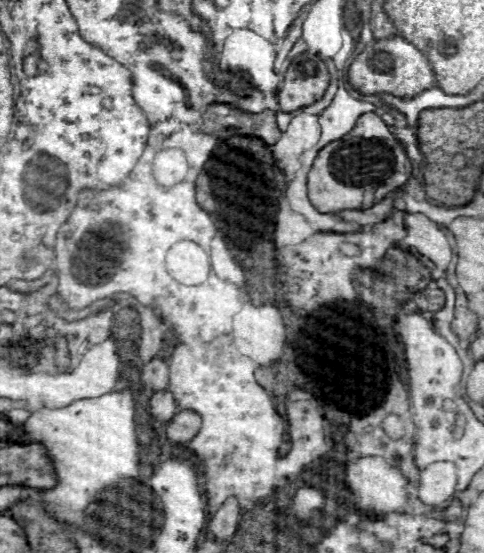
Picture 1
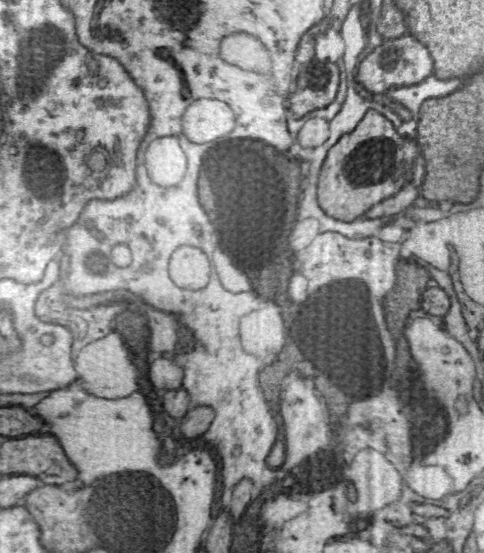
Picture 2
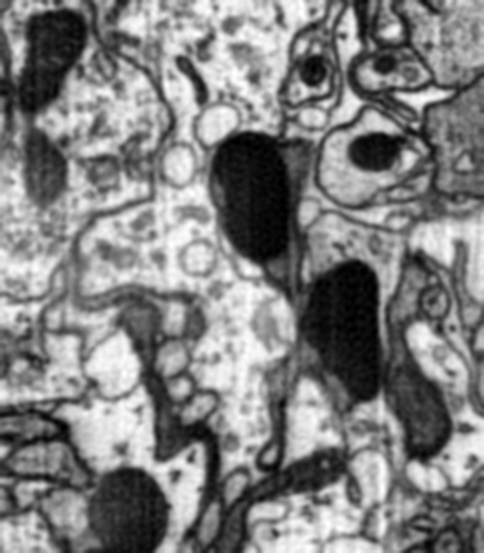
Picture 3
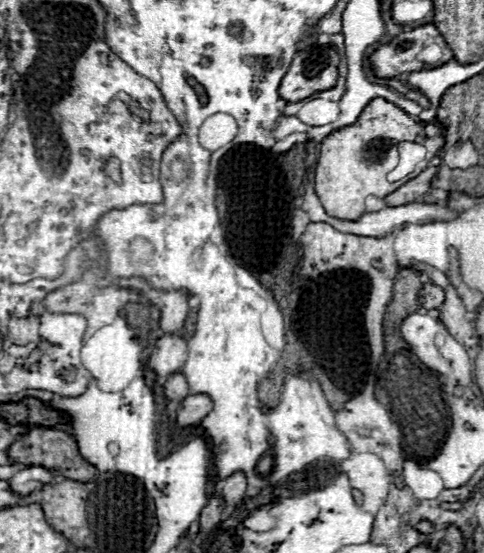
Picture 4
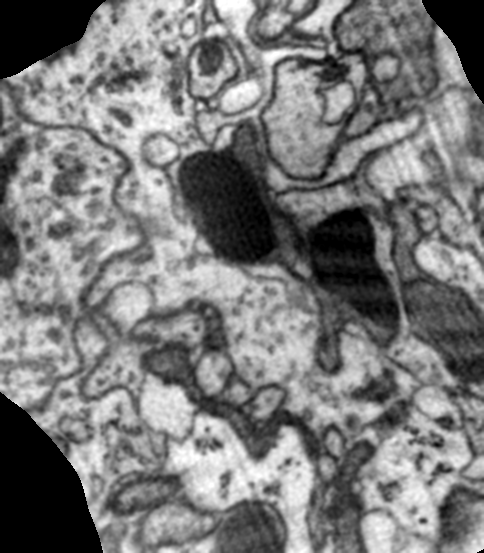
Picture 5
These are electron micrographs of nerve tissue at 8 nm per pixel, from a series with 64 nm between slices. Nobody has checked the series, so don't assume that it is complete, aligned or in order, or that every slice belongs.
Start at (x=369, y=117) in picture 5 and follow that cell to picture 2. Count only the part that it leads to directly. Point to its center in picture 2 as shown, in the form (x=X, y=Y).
(x=396, y=204)

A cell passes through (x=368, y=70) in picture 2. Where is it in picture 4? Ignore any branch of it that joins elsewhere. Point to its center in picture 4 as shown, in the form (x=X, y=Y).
(x=398, y=57)

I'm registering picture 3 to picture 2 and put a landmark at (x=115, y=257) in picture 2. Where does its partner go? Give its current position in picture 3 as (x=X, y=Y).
(x=119, y=262)

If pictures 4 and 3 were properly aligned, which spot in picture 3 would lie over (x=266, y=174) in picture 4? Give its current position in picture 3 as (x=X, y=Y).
(x=269, y=165)

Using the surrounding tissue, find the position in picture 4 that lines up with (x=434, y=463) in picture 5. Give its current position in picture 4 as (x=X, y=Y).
(x=330, y=531)

